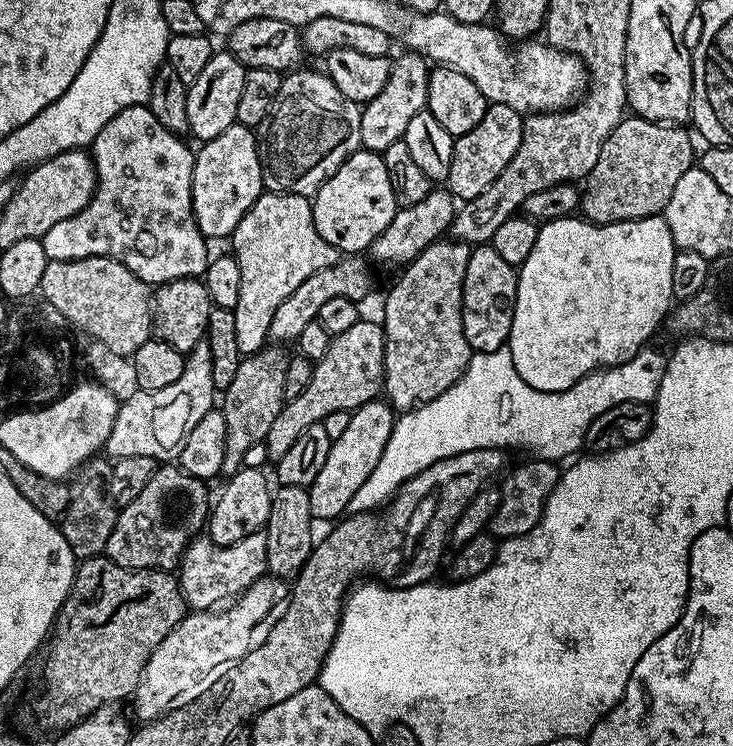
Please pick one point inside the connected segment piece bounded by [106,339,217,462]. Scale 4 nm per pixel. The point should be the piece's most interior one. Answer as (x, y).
(157, 423)

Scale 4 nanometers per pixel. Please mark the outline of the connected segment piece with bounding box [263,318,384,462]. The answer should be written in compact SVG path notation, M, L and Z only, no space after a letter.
M362 318L349 326L344 333L331 337L328 349L321 360L315 361L310 383L298 398L287 401L284 409L274 418L264 439L269 461L286 458L286 450L298 442L302 430L321 423L335 412L351 412L353 408L377 399L384 391L384 325Z

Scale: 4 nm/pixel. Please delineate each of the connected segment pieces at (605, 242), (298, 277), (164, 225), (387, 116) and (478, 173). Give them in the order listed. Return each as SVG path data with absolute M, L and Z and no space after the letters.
M573 214L540 224L539 229L540 233L534 242L534 250L530 250L530 258L526 258L526 262L519 265L518 268L516 278L518 290L516 291L516 305L514 306L514 322L508 335L506 347L510 350L518 374L527 384L545 390L559 390L574 386L574 382L578 382L589 372L595 372L601 368L612 368L616 364L634 358L634 354L638 354L640 349L651 341L648 339L659 330L660 324L662 328L674 304L672 279L674 278L674 258L678 249L672 240L670 226L666 226L663 215L647 216L637 220L614 222L613 224L591 224L589 220Z
M265 191L246 210L242 222L232 231L230 237L231 251L236 257L238 266L242 270L242 290L238 293L238 306L234 309L234 331L238 333L238 350L241 357L252 355L265 347L270 330L270 318L274 318L274 310L310 278L310 274L318 274L318 270L326 270L342 259L342 254L314 226L312 201L309 197L299 196L293 192Z
M135 104L122 110L98 134L90 146L96 166L96 192L92 201L78 214L50 226L44 235L44 249L49 260L77 260L105 256L122 262L143 284L159 286L182 278L200 278L208 269L209 241L200 233L192 213L192 167L196 161L193 149L183 144L175 132L166 130L148 107Z
M408 50L405 56L392 60L390 78L386 78L386 86L382 86L382 94L378 94L363 105L360 113L360 148L369 152L384 153L386 146L394 146L394 142L404 139L406 126L410 126L410 118L414 114L425 111L428 102L429 61L423 56Z
M489 103L486 114L482 114L482 122L478 122L474 130L453 139L454 154L450 158L447 191L460 202L478 198L478 194L482 194L482 190L486 190L486 186L490 186L490 182L510 166L510 158L514 158L522 142L523 129L524 116L521 112L510 106Z

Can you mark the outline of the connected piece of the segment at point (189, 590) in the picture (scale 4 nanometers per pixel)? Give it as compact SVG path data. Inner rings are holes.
M261 531L255 532L253 536L243 536L238 542L225 548L220 548L207 538L193 539L180 557L178 565L178 579L184 603L192 610L215 609L248 589L255 580L265 575L267 567L266 540Z

